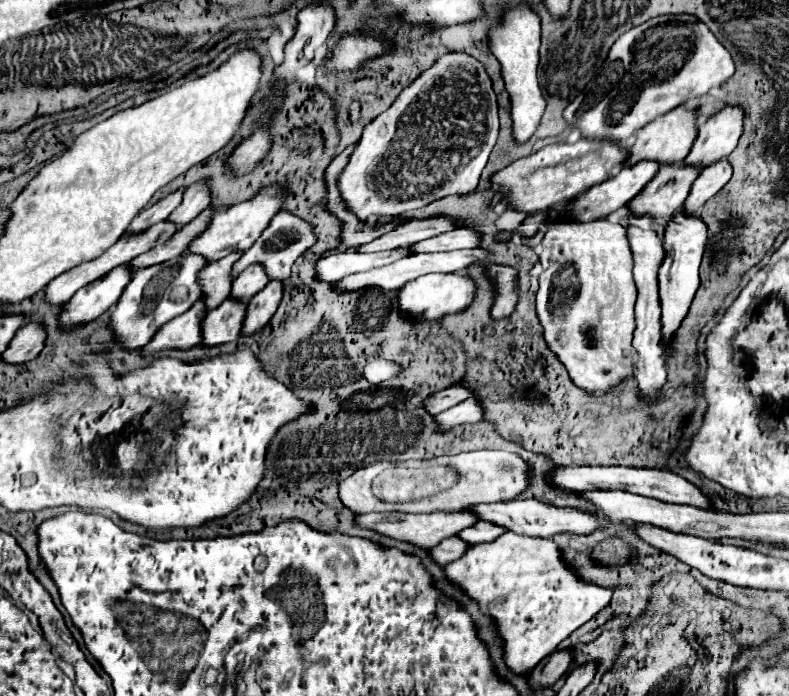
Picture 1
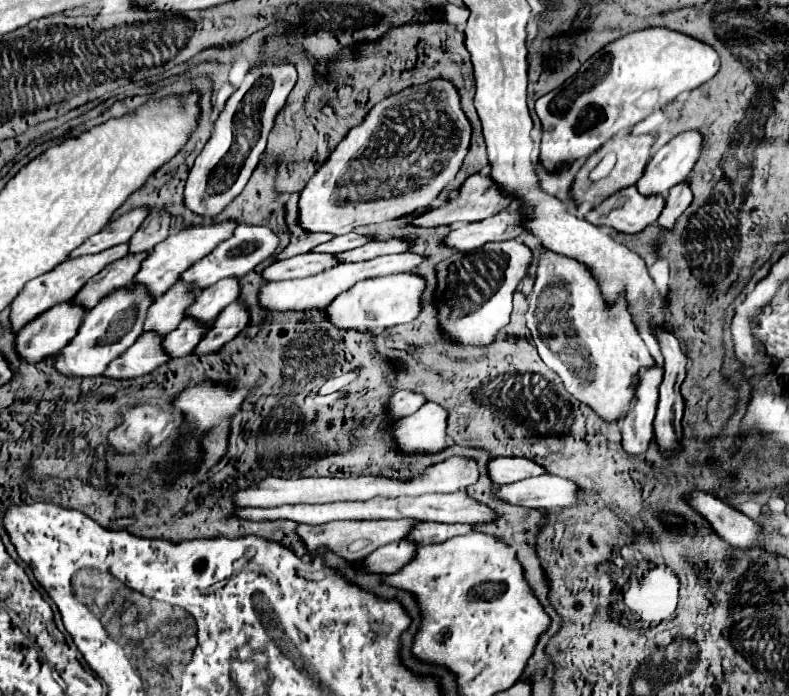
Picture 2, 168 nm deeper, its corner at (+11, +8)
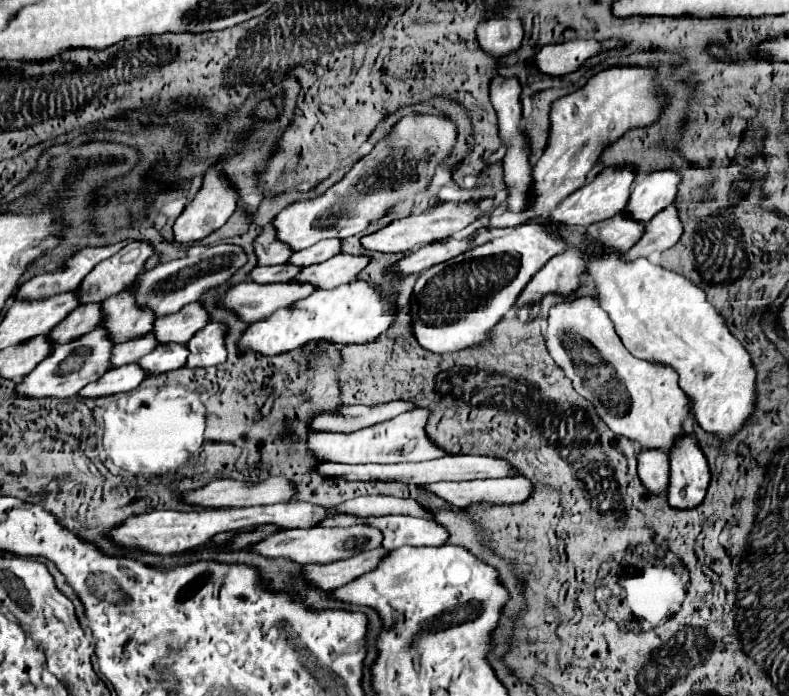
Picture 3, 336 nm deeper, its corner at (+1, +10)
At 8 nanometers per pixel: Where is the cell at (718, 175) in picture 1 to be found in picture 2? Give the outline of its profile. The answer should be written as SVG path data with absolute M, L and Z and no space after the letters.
M681 182L681 184L673 186L669 190L669 194L665 196L665 206L663 206L663 212L657 220L659 228L673 230L677 218L685 212L685 208L691 204L691 200L693 200L693 194L691 194L687 182Z

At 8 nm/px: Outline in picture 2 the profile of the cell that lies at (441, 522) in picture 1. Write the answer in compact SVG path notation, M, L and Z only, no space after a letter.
M337 520L329 524L319 524L319 526L301 524L295 528L295 534L305 544L309 554L315 554L319 550L329 550L339 558L353 562L369 556L379 546L401 540L411 530L413 524L415 524L413 520Z

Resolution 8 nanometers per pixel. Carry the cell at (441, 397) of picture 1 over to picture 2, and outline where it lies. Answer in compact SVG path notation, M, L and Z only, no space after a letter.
M401 390L401 392L395 392L387 400L385 412L389 414L391 420L399 420L399 418L405 418L405 416L411 416L413 412L417 412L421 408L421 404L425 404L425 396L419 396L409 390Z

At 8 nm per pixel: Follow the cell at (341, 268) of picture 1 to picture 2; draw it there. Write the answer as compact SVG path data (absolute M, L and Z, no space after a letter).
M299 254L293 256L289 260L281 260L281 262L273 262L271 266L267 266L261 276L263 280L271 282L271 280L287 280L287 278L307 278L313 276L317 272L323 272L327 268L333 268L337 264L333 254Z

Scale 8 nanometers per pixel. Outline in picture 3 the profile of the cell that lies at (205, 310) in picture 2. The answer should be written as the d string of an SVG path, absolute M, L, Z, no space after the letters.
M191 302L179 312L155 320L153 332L163 342L189 342L189 338L209 322L209 312L201 302Z

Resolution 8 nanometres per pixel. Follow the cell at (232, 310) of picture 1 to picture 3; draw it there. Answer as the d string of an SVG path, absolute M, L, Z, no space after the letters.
M169 342L169 344L159 344L151 354L143 356L139 362L143 362L147 370L155 370L155 374L161 374L181 368L187 362L187 356L189 356L187 344Z

